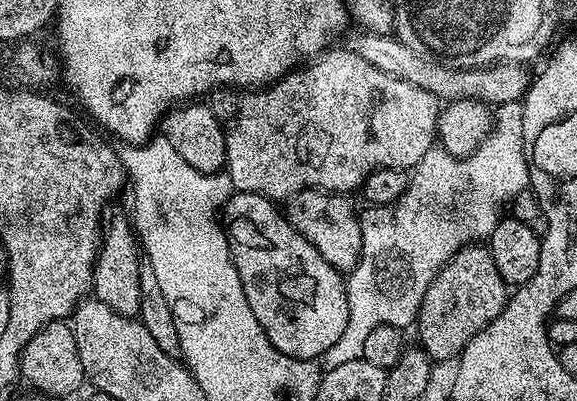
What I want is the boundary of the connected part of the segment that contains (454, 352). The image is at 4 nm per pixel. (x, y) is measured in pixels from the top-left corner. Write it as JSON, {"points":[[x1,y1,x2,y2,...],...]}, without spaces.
{"points":[[477,242,466,244,435,274,431,286,427,286,427,294,423,294,415,321,420,347,434,362,460,357,467,342,501,313,510,295,510,285,499,274,499,266,495,266,488,247]]}

